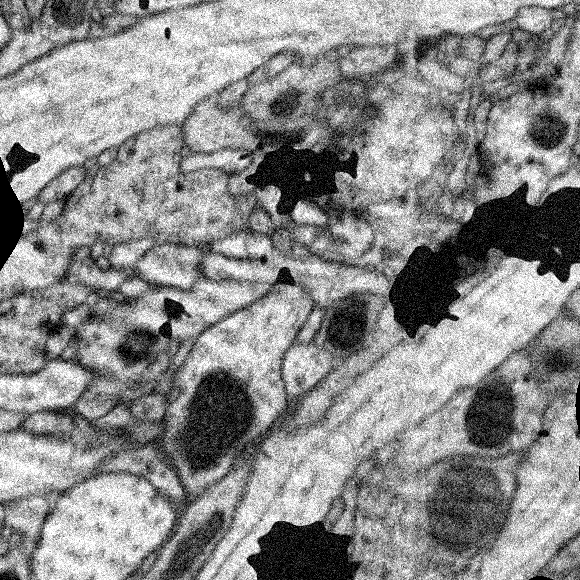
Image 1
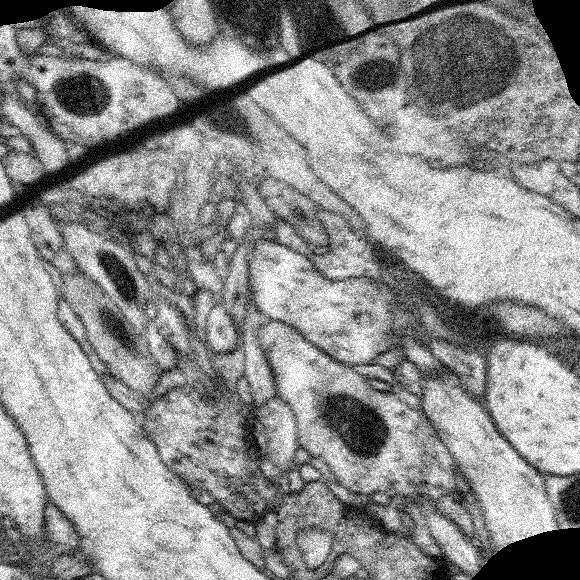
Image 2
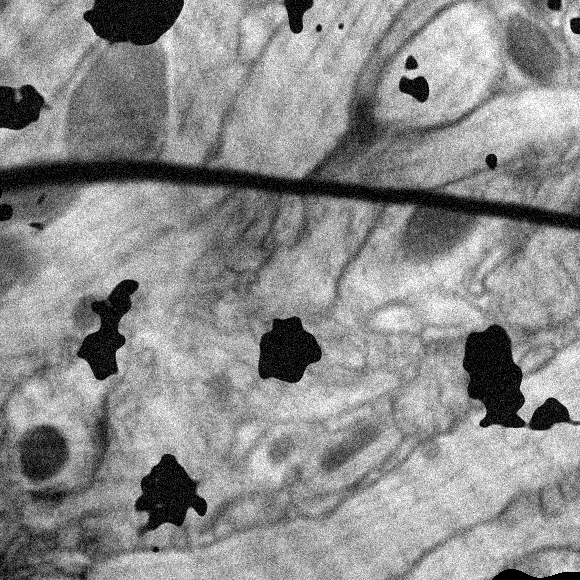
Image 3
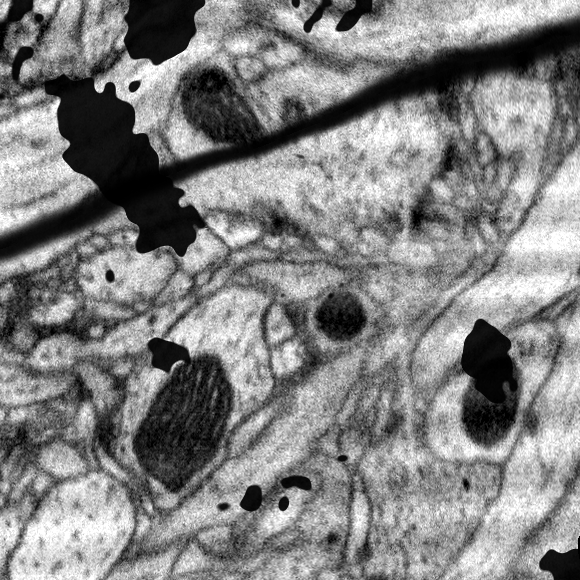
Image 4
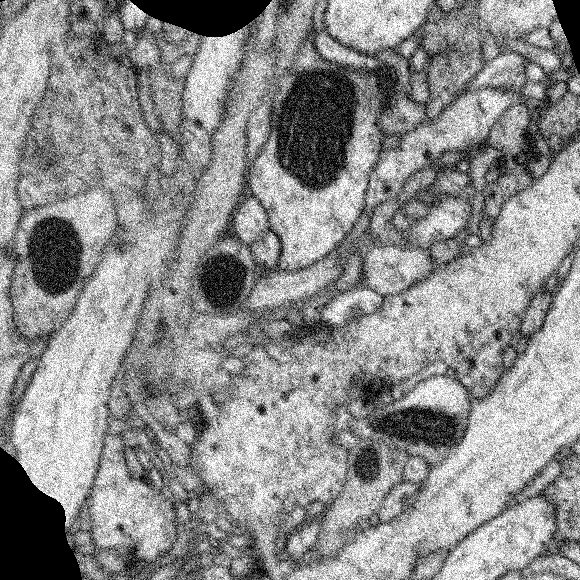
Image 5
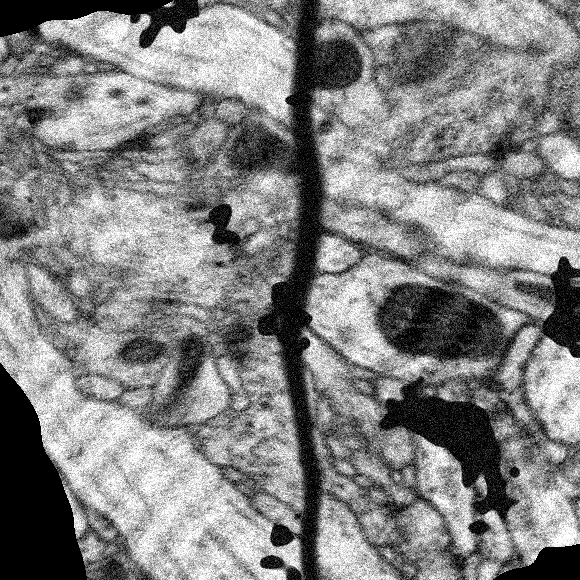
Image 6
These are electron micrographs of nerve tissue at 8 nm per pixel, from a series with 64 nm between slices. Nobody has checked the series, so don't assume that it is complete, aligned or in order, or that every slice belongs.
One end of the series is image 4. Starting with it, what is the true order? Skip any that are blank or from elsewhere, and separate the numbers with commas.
4, 5, 6, 1, 2, 3

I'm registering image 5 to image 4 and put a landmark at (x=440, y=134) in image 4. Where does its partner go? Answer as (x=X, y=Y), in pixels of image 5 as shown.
(x=198, y=476)

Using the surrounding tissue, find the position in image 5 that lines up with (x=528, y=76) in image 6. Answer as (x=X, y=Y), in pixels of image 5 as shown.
(x=71, y=49)

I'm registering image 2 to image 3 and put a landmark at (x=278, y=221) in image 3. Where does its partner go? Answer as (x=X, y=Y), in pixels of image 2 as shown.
(x=328, y=253)

